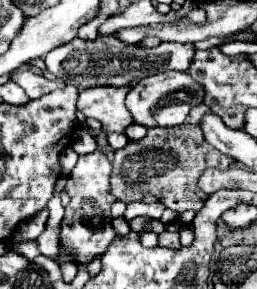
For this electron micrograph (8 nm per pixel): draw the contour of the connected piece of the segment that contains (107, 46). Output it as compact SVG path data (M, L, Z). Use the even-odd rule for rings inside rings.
M75 37L71 43L65 43L63 47L51 51L51 55L45 55L45 67L55 77L63 79L67 85L73 85L79 91L83 91L99 85L123 87L127 83L137 83L147 75L171 69L187 71L193 61L193 55L195 47L183 43L161 43L153 49L147 49L143 45L125 45L113 37L99 37L99 41L83 41Z

